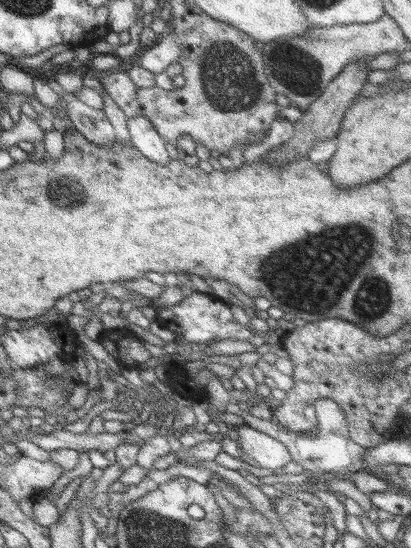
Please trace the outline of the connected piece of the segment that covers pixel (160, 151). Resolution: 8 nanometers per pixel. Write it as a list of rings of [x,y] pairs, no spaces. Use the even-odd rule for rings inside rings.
[[[134,116],[126,119],[125,124],[130,133],[131,145],[144,157],[158,164],[168,163],[171,160],[166,150],[165,139],[156,132],[148,119],[144,116]]]

